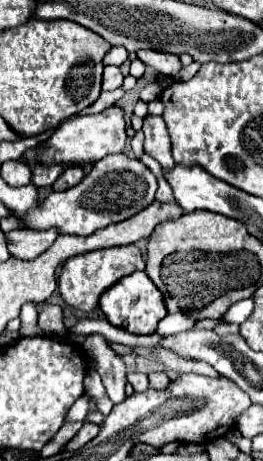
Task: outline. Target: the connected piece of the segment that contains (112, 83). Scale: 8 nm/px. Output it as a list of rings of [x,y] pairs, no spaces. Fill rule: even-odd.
[[[107,65],[103,71],[103,91],[111,91],[121,87],[119,83],[119,67],[117,65]]]

